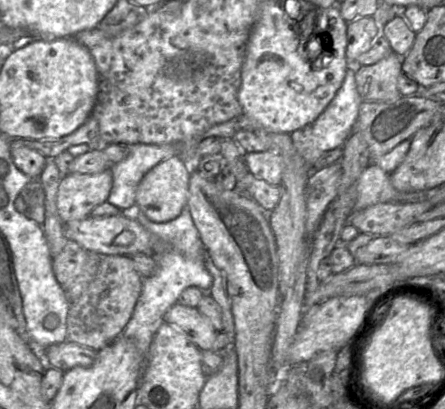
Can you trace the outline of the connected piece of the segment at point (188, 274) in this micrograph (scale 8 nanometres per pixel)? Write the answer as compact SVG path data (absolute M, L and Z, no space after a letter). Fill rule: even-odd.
M185 207L175 219L163 223L144 219L142 213L133 214L133 216L158 242L168 246L167 249L153 255L157 265L156 271L151 277L143 279L141 294L131 318L122 331L123 336L136 342L139 351L147 359L148 365L148 350L155 333L164 323L165 313L178 302L179 295L187 287L195 286L205 293L209 292L213 278L205 267L207 251L188 208Z

